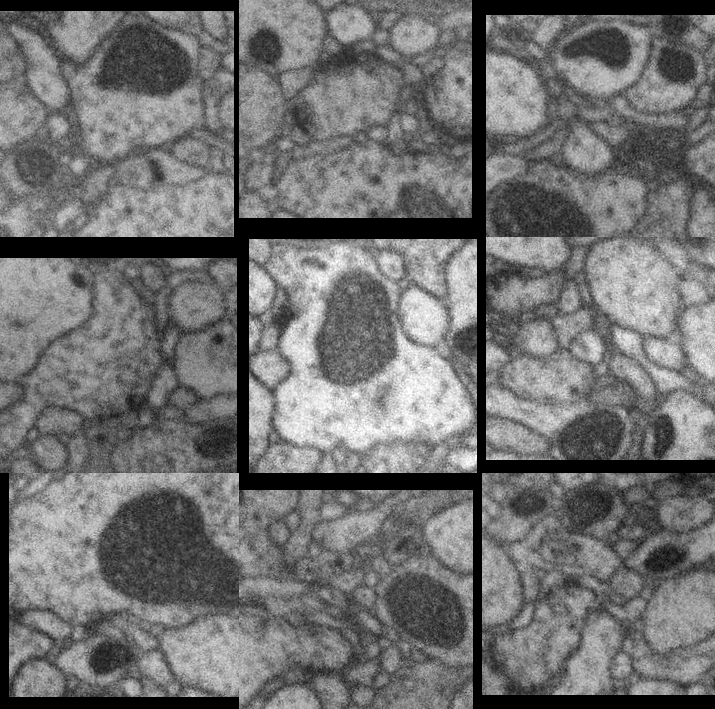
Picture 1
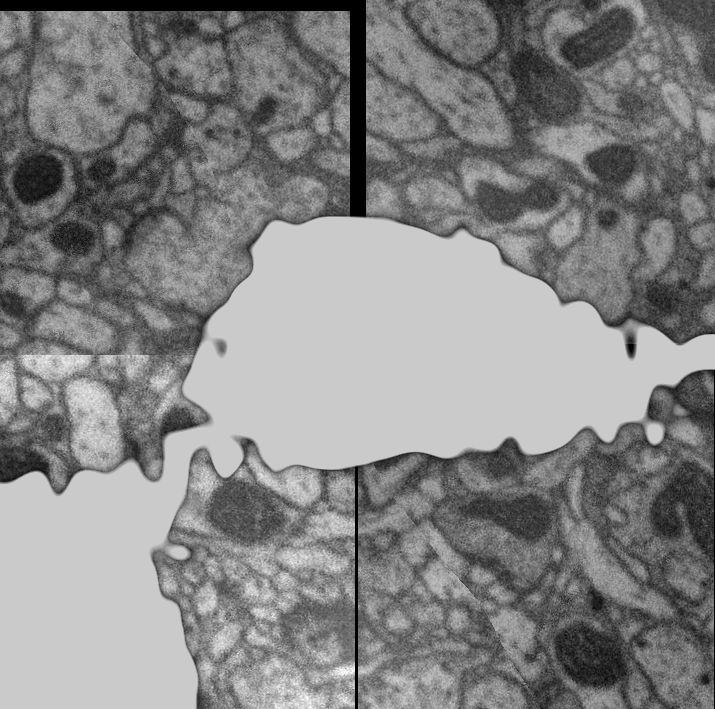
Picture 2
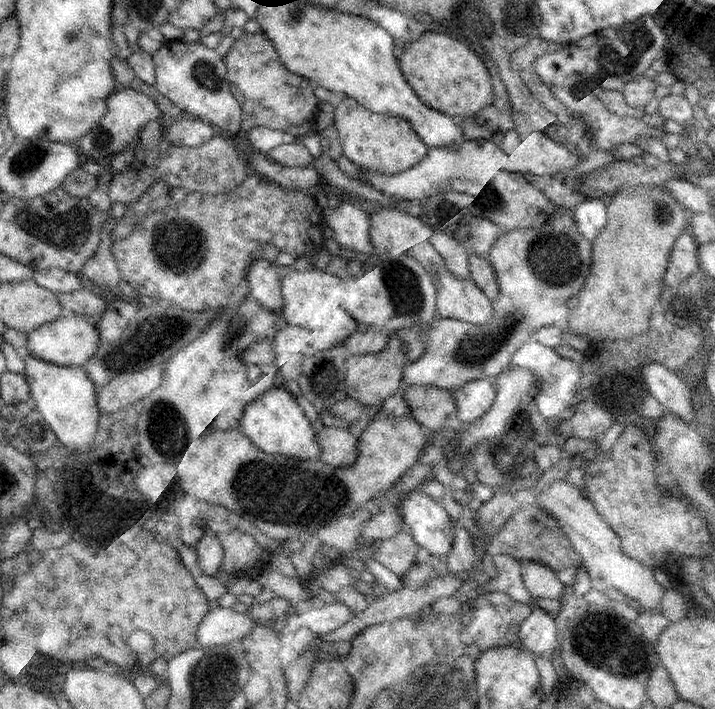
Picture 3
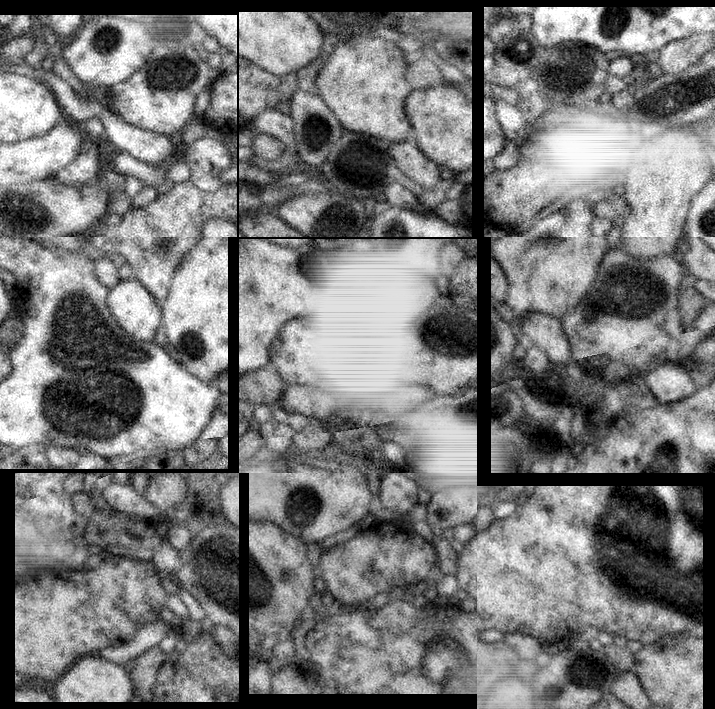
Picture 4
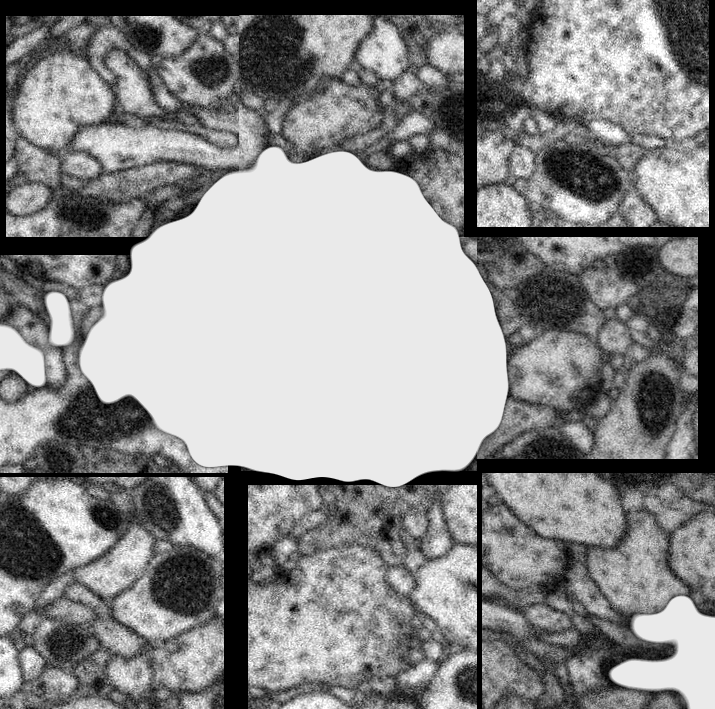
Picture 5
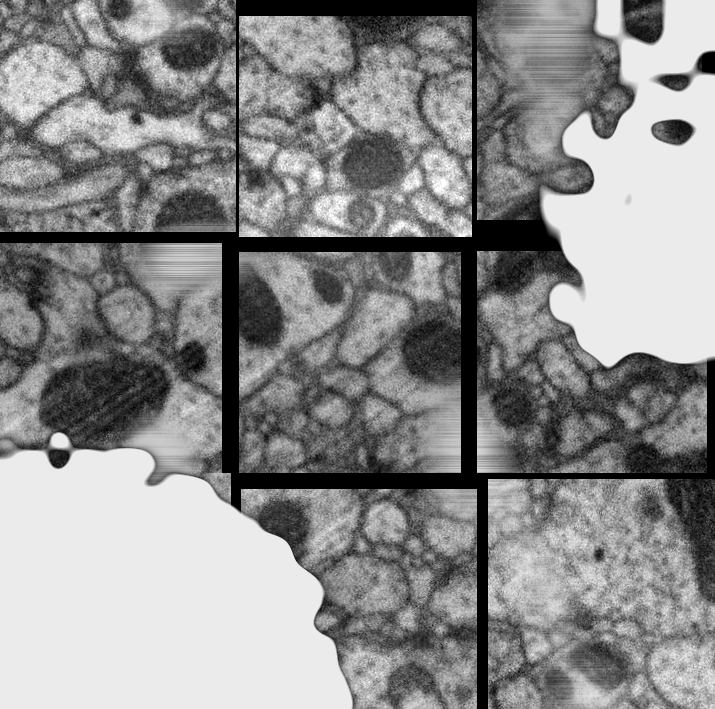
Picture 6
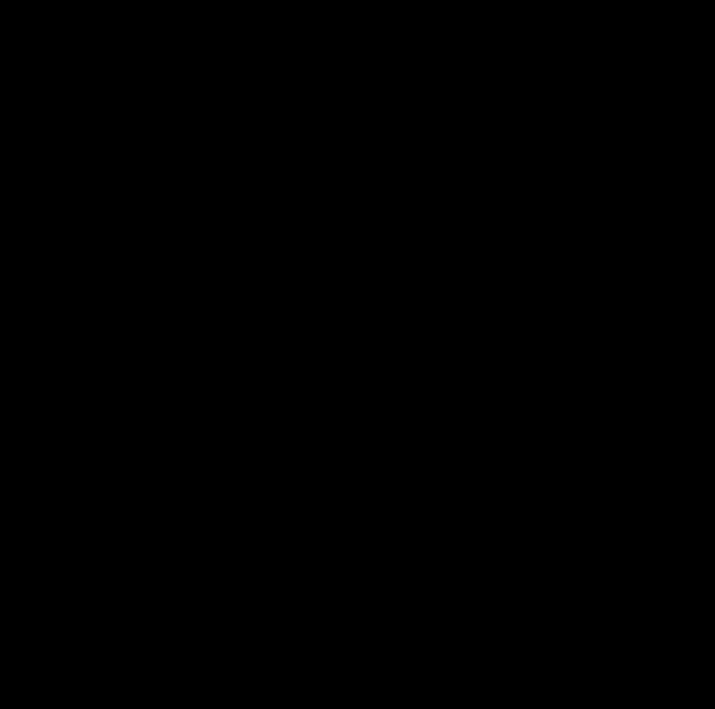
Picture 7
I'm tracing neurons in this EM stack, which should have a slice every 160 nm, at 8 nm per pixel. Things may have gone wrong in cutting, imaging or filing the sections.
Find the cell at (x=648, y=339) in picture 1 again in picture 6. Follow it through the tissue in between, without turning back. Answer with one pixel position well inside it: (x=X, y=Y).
(x=445, y=173)

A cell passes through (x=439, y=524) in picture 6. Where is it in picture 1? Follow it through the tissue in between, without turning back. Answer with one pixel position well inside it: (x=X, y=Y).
(x=411, y=36)

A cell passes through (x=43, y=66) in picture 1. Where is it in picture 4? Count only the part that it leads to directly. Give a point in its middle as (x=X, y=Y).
(x=546, y=331)

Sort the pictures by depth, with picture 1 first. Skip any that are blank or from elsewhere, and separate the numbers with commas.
1, 4, 6, 5, 3, 2

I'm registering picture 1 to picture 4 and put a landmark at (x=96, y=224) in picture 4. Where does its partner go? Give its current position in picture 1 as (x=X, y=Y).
(x=597, y=218)

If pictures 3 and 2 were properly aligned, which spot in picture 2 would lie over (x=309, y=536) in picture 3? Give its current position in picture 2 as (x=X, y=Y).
(x=302, y=565)

